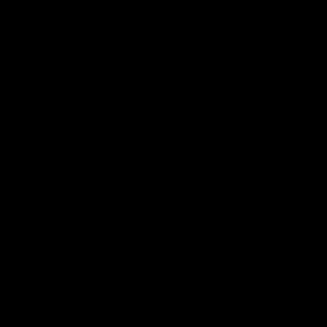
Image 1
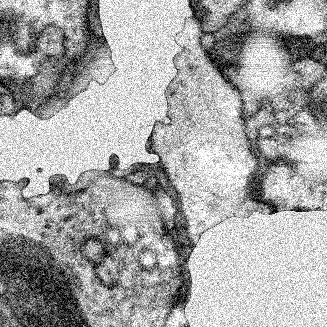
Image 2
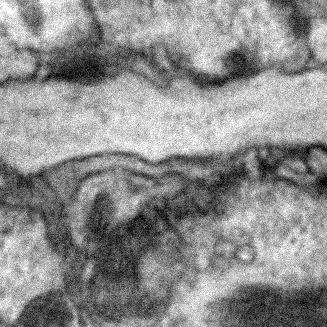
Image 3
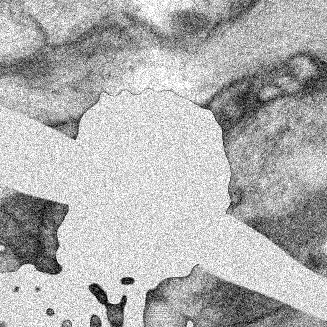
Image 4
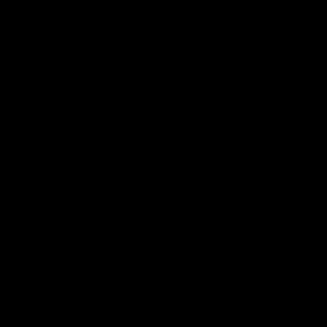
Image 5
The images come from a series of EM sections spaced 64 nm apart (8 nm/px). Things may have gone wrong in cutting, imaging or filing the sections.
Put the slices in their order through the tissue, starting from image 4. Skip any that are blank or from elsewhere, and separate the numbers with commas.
4, 3, 2

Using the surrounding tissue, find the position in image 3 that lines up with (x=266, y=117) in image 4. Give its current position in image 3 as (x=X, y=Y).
(x=281, y=197)

